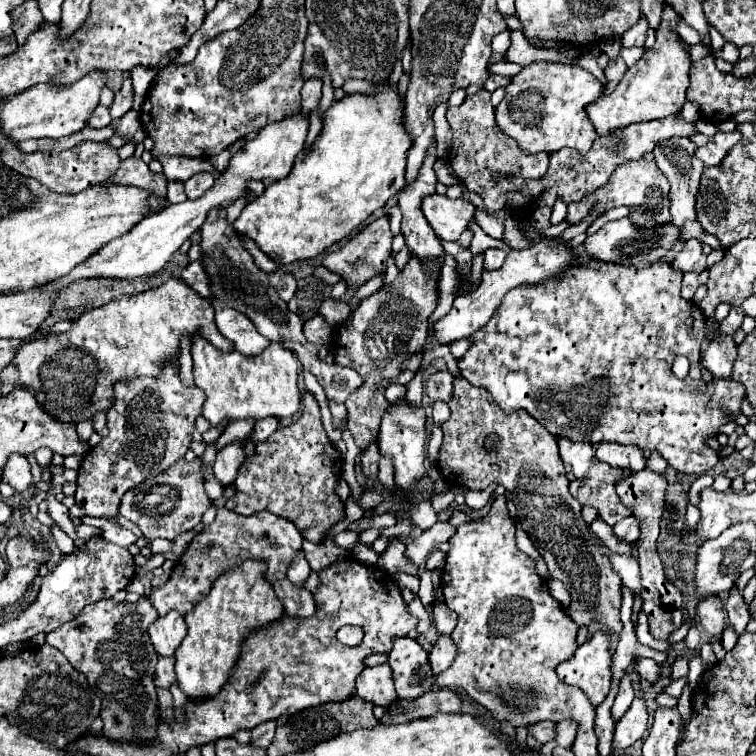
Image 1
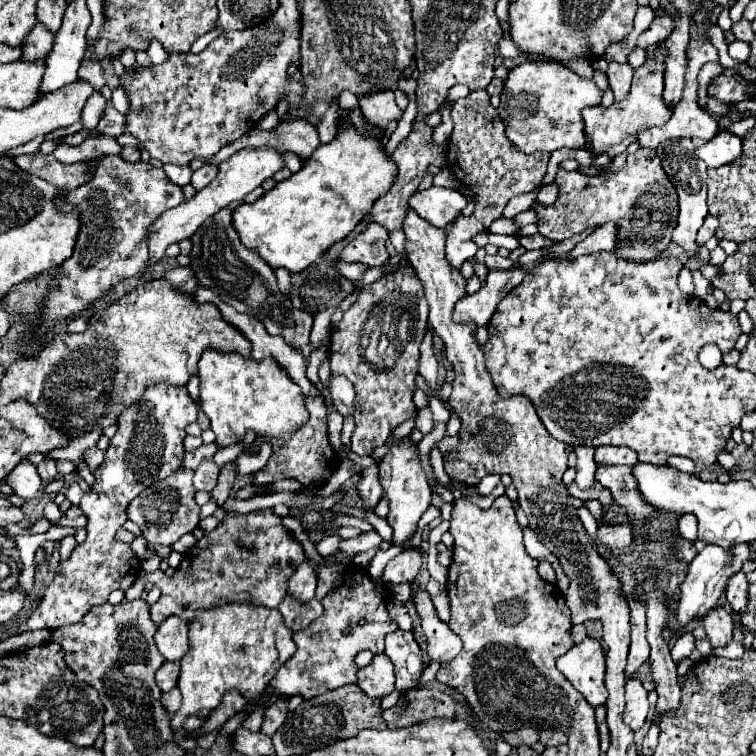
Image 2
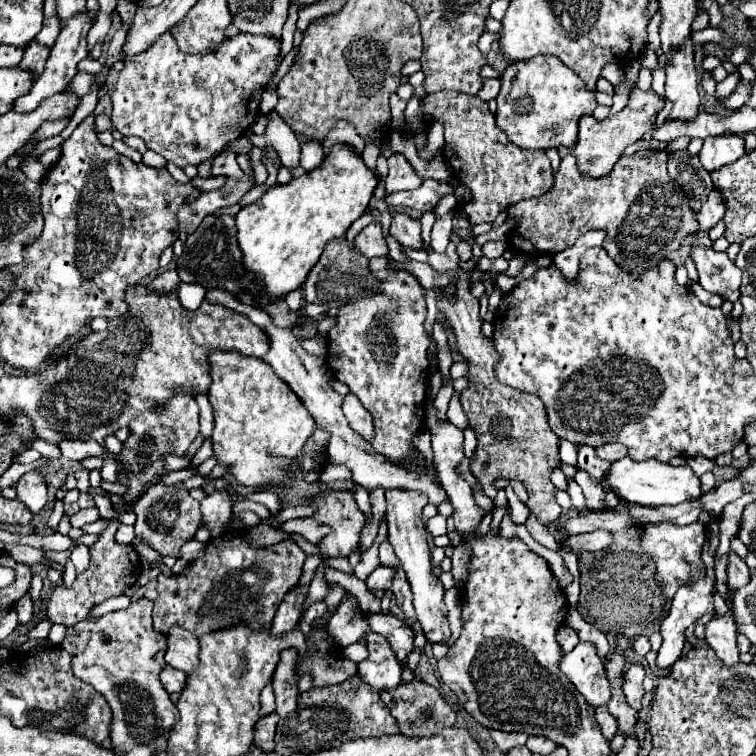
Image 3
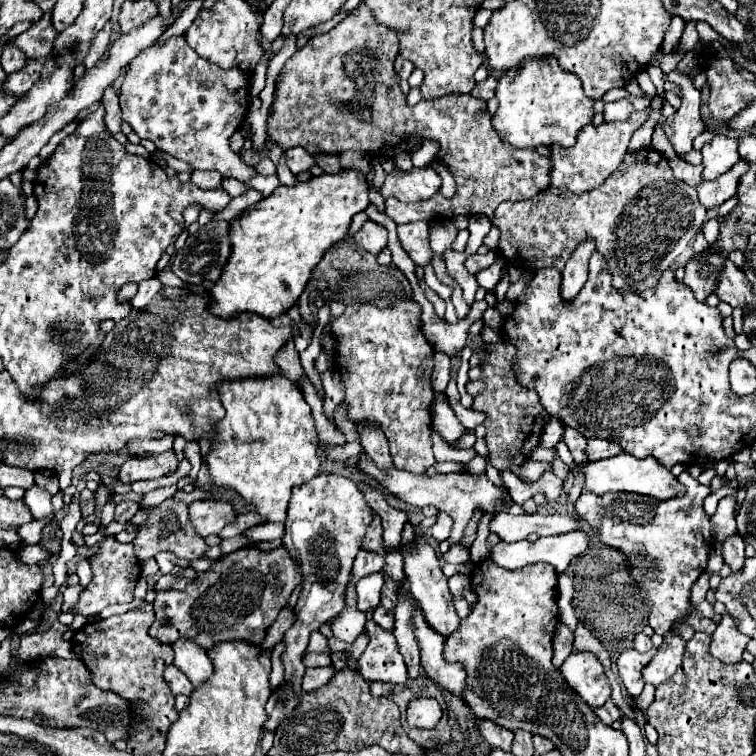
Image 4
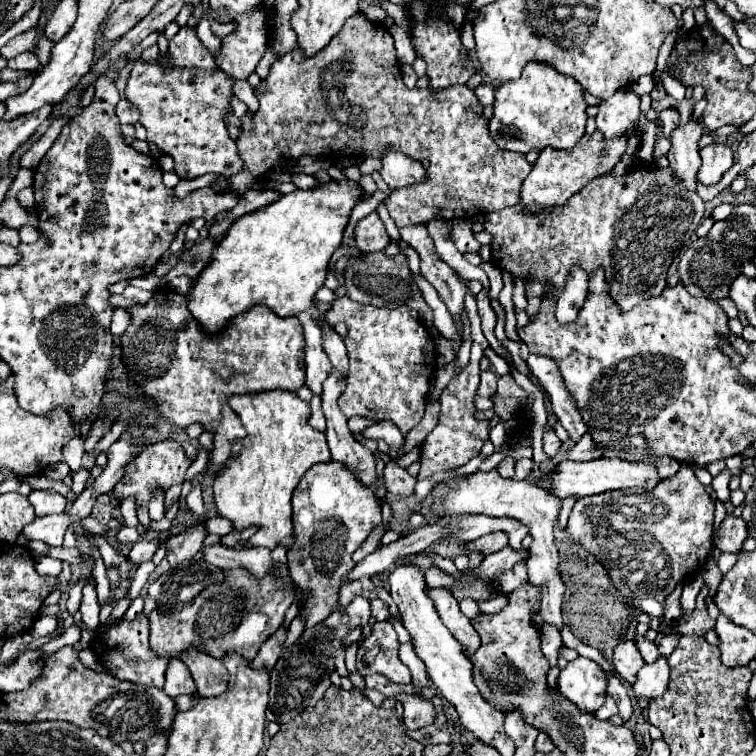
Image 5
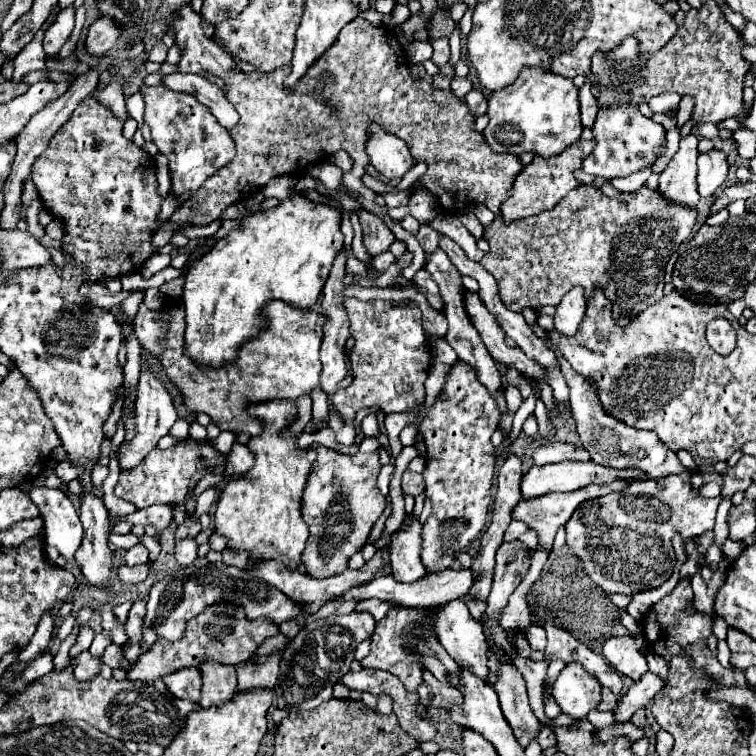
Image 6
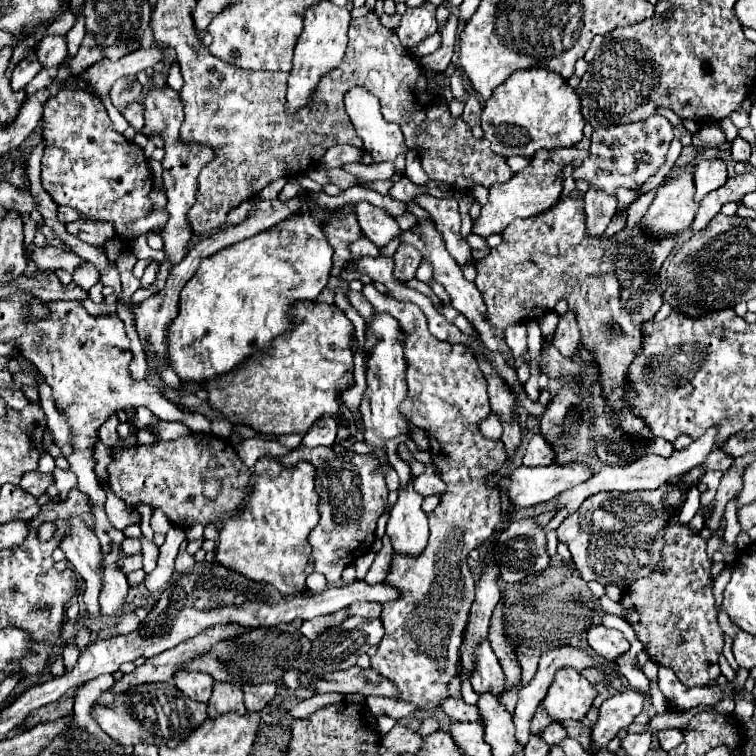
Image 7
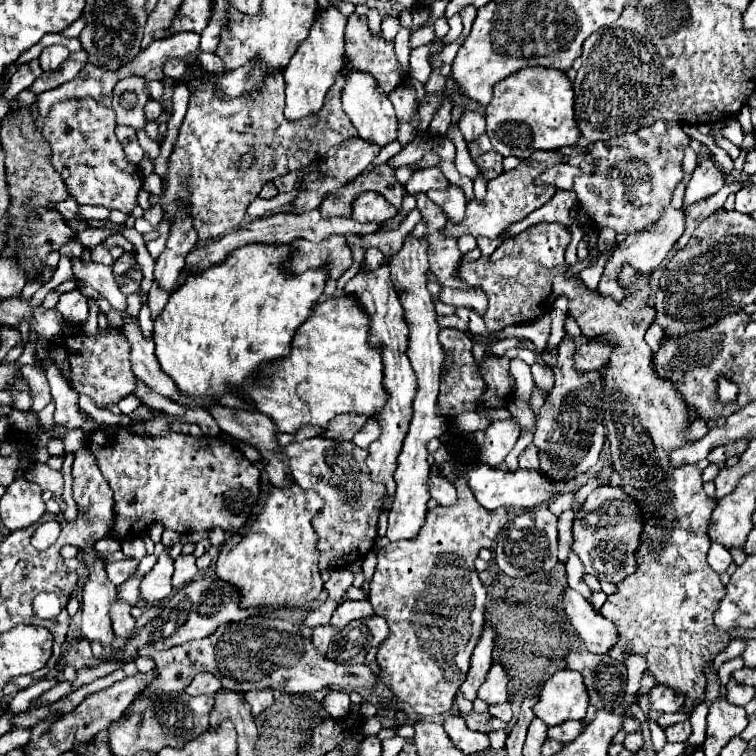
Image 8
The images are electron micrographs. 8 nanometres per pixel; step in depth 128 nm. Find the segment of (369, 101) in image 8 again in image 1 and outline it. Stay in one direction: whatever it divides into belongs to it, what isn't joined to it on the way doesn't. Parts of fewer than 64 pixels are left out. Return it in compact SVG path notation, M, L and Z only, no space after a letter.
M430 194L422 200L422 212L440 240L454 240L466 230L474 218L474 206L462 198L448 198L446 194Z

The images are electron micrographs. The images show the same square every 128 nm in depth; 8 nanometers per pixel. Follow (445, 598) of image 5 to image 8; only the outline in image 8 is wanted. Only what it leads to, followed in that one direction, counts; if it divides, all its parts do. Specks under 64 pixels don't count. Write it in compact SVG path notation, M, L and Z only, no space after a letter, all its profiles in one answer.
M494 664L486 676L486 682L478 690L478 698L484 700L486 704L502 704L508 700L508 690L506 690L506 674L504 668Z

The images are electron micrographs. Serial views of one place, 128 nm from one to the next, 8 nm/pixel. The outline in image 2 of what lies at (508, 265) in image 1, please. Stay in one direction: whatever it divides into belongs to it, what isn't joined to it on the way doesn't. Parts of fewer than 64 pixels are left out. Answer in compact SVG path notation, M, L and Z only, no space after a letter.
M514 266L512 270L492 270L488 272L486 284L472 296L464 296L456 308L454 308L454 320L474 320L478 326L484 326L490 322L498 302L512 290L516 288L526 270L522 266Z

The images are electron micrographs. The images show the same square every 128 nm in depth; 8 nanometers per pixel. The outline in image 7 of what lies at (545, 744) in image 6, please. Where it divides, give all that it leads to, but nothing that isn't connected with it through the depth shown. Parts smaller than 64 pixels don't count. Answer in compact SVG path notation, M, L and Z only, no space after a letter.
M552 722L552 724L546 726L544 732L542 732L542 738L544 738L548 744L560 744L566 736L568 736L568 734L566 734L564 726L558 724L558 722Z

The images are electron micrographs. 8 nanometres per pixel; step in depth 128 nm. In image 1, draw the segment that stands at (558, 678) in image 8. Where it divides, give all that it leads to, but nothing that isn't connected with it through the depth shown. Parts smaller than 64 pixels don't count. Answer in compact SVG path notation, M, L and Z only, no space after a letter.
M594 632L570 660L558 664L556 674L576 688L580 688L594 706L602 704L610 692L610 636L604 632Z

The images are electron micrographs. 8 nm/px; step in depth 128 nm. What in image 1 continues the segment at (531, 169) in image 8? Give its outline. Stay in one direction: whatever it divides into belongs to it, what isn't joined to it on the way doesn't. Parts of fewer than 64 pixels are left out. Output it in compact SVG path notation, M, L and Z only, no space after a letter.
M666 6L662 12L660 28L656 30L656 42L646 54L638 60L636 66L628 68L620 84L610 96L602 96L596 102L586 106L588 118L592 120L598 136L608 136L616 128L626 128L634 122L648 122L666 118L682 110L686 102L686 90L690 86L690 56L680 36L676 34L678 16L672 6Z

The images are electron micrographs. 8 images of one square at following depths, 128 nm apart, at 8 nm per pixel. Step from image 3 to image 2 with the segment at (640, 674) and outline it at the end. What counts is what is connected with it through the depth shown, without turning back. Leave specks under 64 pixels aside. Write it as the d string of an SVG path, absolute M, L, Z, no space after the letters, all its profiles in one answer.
M638 678L626 680L626 710L624 710L624 720L630 724L632 730L642 728L646 716L648 716L648 700L646 700L646 690Z

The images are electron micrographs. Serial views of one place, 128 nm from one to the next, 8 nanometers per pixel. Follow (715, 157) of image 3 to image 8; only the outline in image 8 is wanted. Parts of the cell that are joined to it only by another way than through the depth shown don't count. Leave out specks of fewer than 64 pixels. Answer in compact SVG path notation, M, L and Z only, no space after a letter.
M702 160L694 174L692 180L686 186L686 194L684 194L684 206L690 206L698 200L706 200L710 196L714 196L722 186L724 186L724 174L716 168L716 164L712 160Z

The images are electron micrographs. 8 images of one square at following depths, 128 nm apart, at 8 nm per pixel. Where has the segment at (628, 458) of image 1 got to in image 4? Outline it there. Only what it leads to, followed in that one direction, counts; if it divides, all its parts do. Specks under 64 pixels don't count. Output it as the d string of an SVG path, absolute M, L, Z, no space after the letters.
M590 438L588 446L586 446L586 456L588 460L604 460L610 456L618 456L622 452L622 448L612 442L612 440L602 440L602 438Z

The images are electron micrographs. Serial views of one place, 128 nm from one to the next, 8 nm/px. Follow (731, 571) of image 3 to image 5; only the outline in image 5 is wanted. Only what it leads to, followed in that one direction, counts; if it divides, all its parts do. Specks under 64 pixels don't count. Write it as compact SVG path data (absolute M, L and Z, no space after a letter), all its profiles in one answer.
M728 514L720 528L714 532L714 544L722 552L740 552L742 542L748 538L748 524L742 516Z

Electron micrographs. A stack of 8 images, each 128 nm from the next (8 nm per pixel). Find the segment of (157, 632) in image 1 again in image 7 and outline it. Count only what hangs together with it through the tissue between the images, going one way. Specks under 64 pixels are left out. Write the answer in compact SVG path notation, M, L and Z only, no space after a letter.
M216 682L212 688L212 696L208 700L208 718L216 718L228 712L236 712L236 714L248 712L244 706L244 692L240 686Z

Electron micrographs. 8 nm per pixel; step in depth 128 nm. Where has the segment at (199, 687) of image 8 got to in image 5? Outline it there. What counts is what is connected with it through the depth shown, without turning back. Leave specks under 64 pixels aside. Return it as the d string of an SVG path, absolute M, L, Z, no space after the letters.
M178 658L170 660L168 670L166 670L166 684L164 684L164 692L170 698L188 694L188 696L196 696L196 684L194 678L190 676L190 670L186 668L186 664Z

